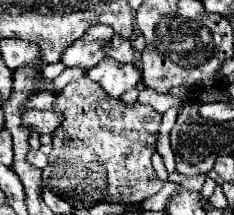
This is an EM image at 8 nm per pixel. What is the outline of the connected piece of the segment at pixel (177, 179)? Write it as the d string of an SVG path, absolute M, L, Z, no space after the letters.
M174 172L169 175L168 180L182 185L189 190L200 191L206 179L206 174L199 174L193 177L181 176L178 172Z

